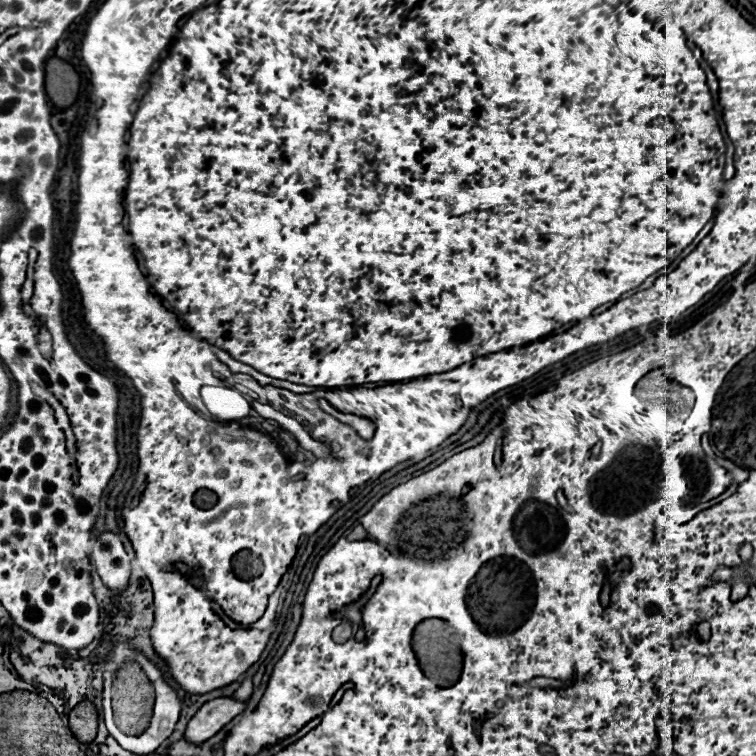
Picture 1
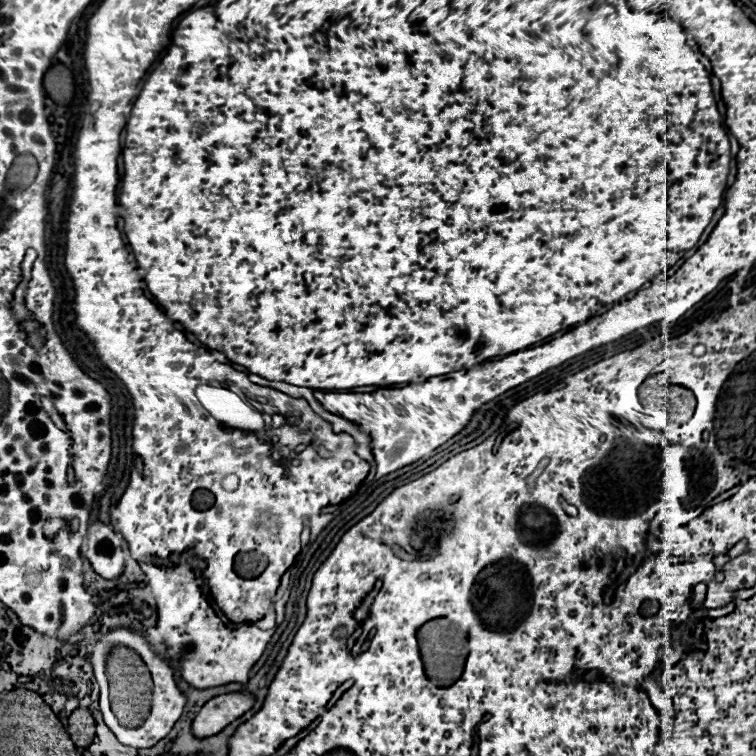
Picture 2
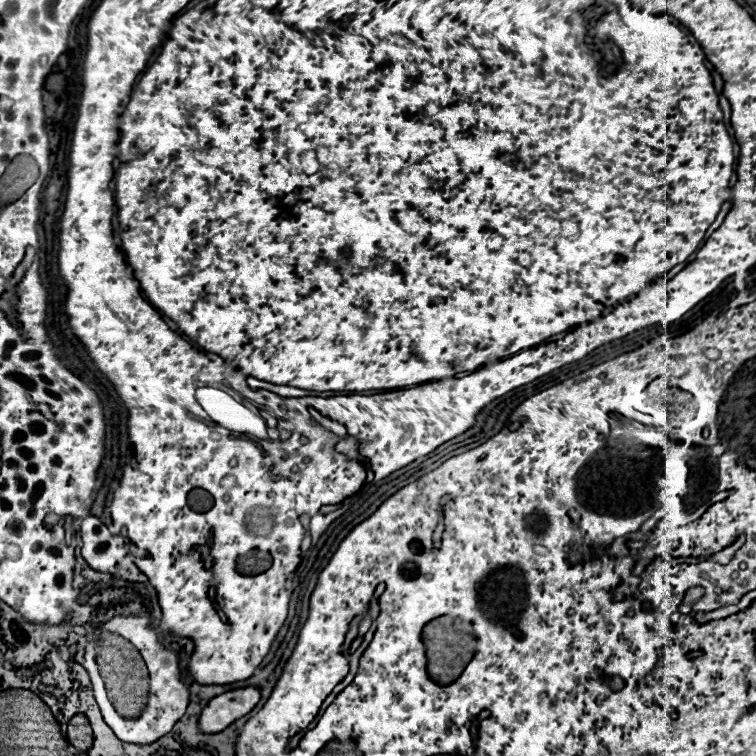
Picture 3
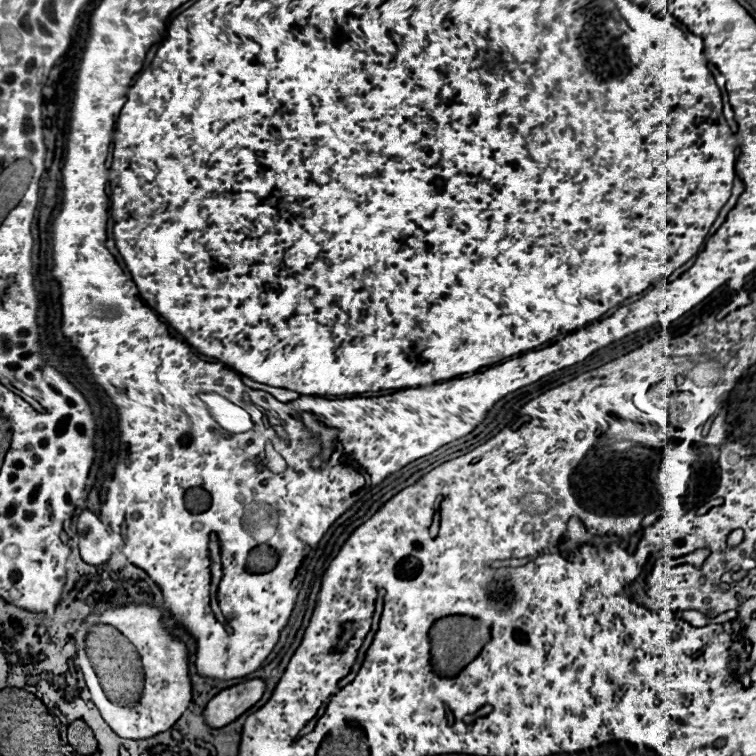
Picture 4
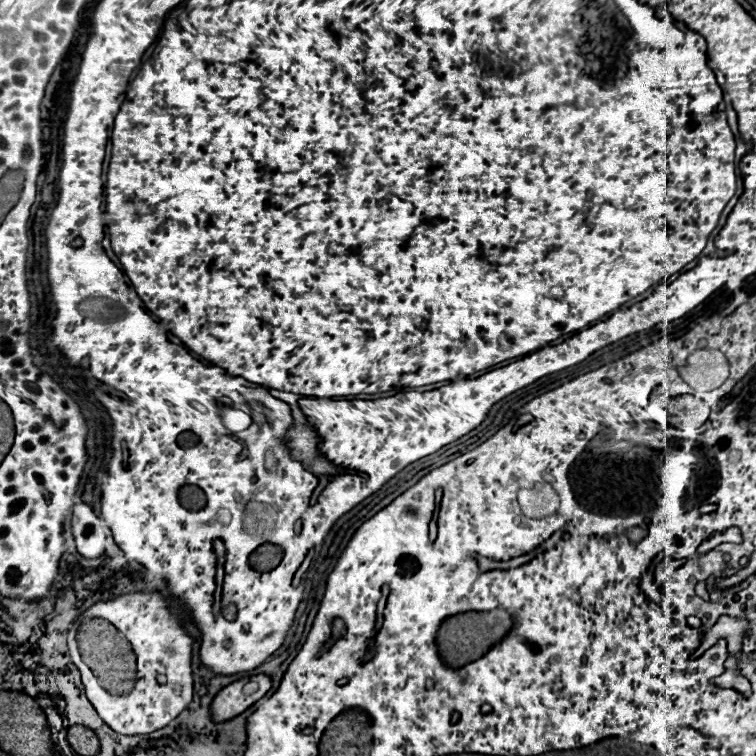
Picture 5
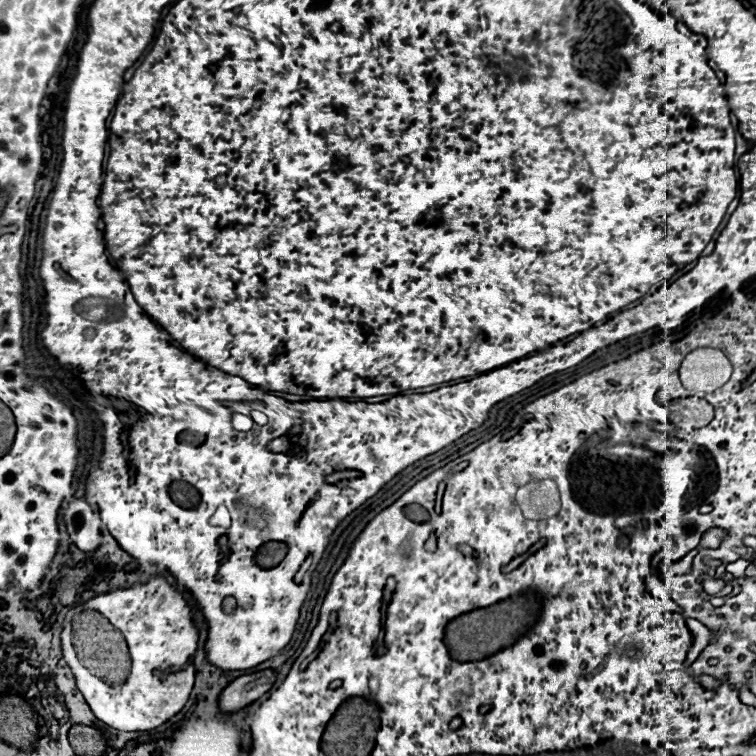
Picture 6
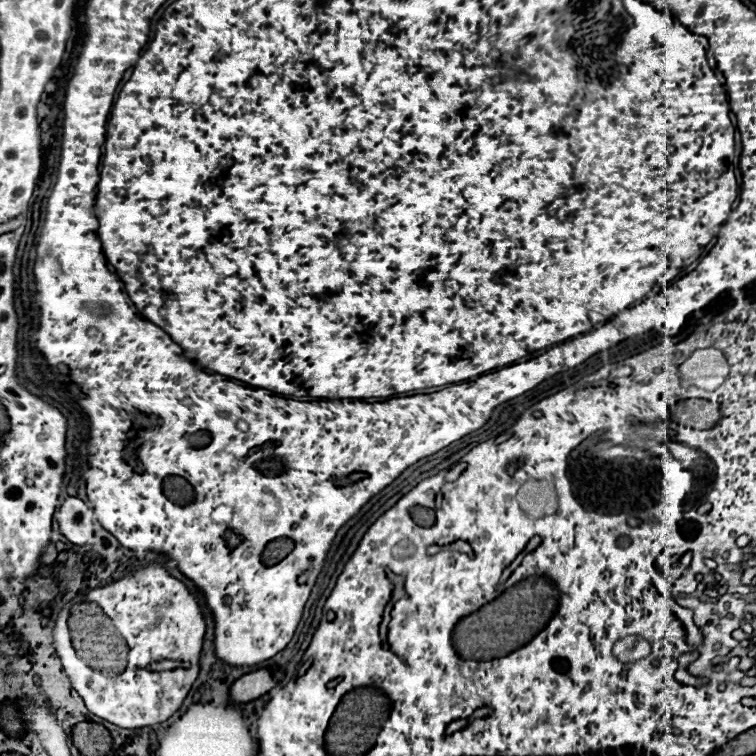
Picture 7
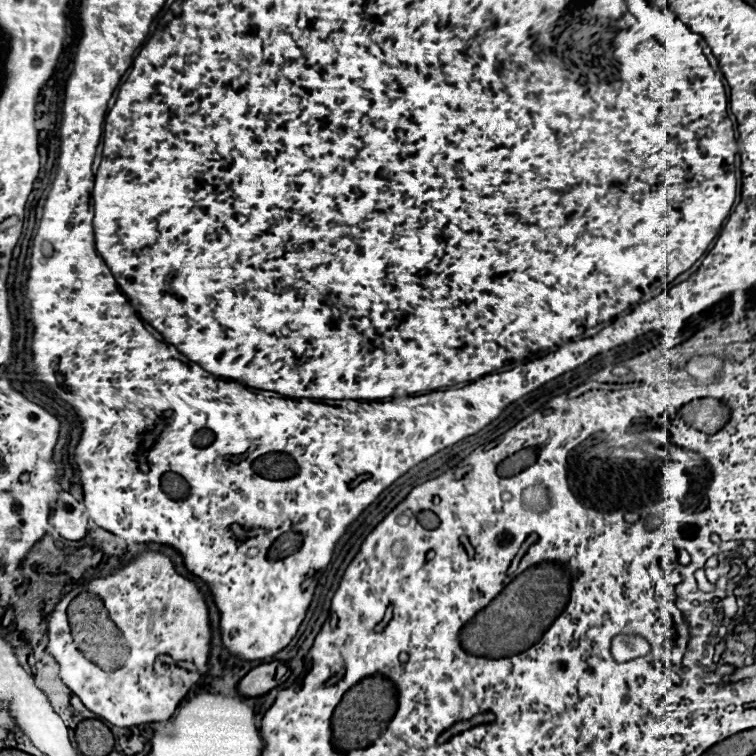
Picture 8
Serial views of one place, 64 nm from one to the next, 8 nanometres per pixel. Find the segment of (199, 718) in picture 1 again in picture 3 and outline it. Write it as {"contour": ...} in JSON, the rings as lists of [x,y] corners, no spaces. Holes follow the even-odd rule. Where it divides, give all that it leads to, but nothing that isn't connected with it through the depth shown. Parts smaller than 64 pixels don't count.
{"contour":[[[256,686],[238,688],[224,692],[210,700],[210,704],[200,714],[202,732],[214,734],[228,728],[234,720],[248,714],[260,700],[260,690]]]}

